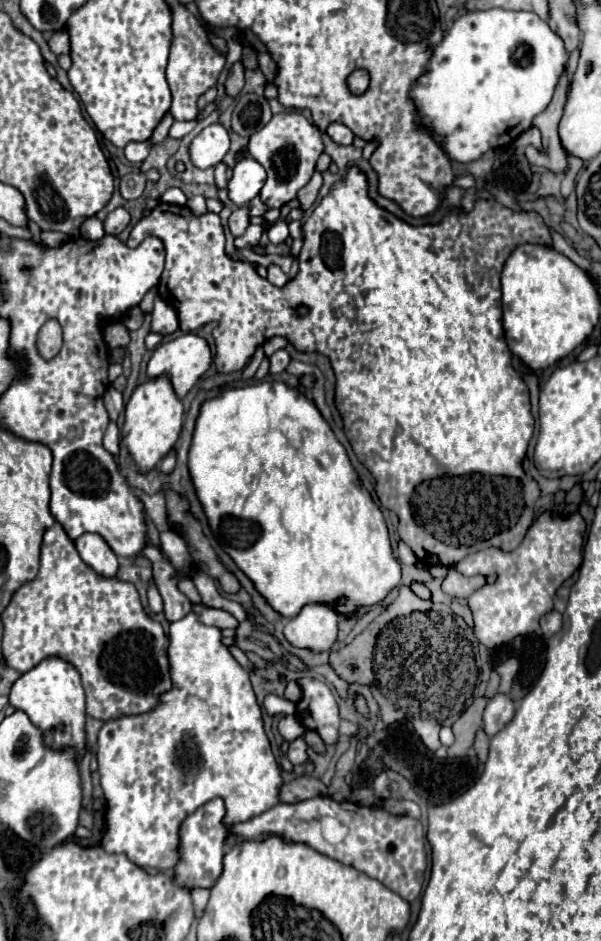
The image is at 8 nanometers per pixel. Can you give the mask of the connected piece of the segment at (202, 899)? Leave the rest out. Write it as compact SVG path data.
M194 889L192 891L192 903L194 903L194 915L196 915L196 919L202 917L204 909L208 905L208 895L210 895L208 889Z

